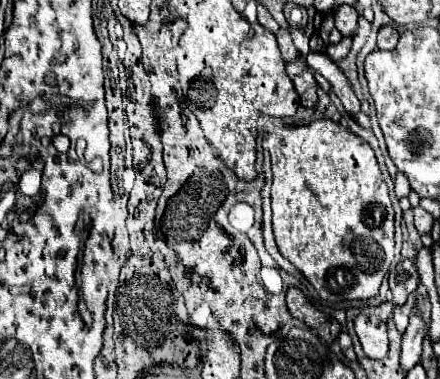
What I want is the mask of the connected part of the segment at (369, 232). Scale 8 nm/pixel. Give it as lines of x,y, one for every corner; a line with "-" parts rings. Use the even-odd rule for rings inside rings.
320,119
298,127
278,127
276,131
270,131
264,141
264,151
268,151
272,159
272,227
280,253
304,273
324,301
338,303
376,297
394,259
394,211
370,145
362,141
362,137
342,129
340,123
-
370,205
384,209
384,219
378,227
366,225

